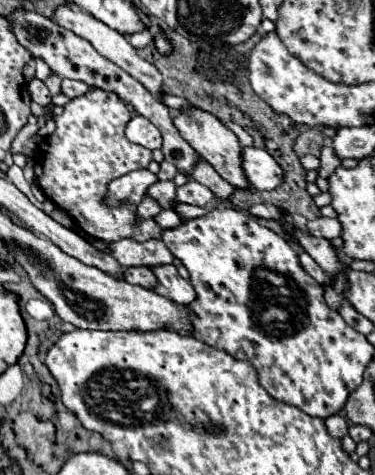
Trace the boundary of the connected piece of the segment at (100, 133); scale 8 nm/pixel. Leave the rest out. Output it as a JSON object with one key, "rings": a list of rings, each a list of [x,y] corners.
{"rings":[[[92,89],[84,97],[70,99],[64,113],[56,117],[56,131],[48,135],[40,145],[40,157],[34,161],[36,181],[58,207],[62,207],[78,227],[96,239],[106,243],[132,237],[136,241],[146,241],[150,237],[160,239],[162,227],[154,221],[138,221],[134,205],[108,207],[104,205],[106,185],[134,169],[146,169],[152,161],[152,151],[142,145],[134,145],[126,139],[124,127],[130,121],[130,111],[126,103],[102,89]]]}

